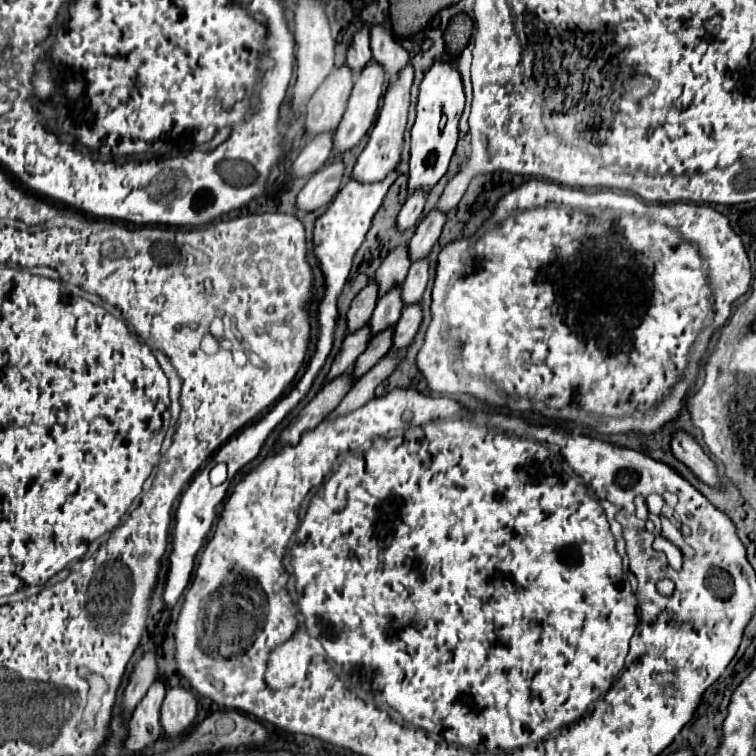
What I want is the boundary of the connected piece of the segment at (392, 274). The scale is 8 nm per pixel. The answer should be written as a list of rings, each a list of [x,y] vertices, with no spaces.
[[[406,246],[394,248],[386,260],[382,262],[382,266],[378,268],[374,280],[378,284],[378,296],[384,296],[388,290],[400,286],[408,274],[410,268],[410,260],[408,260],[408,250]]]

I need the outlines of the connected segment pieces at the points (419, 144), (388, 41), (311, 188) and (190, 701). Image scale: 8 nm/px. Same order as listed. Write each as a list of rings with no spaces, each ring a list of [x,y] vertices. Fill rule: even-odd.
[[[436,62],[424,76],[418,94],[418,114],[412,126],[412,148],[410,148],[410,170],[408,170],[408,194],[418,190],[430,192],[432,186],[446,174],[448,162],[454,154],[458,142],[458,120],[464,110],[464,90],[462,78],[454,62]],[[436,152],[438,160],[426,164],[426,156]]]
[[[382,24],[372,26],[370,30],[370,48],[372,48],[372,60],[376,64],[382,64],[386,70],[386,82],[398,78],[398,74],[408,64],[408,54],[398,42],[398,38],[392,32],[386,32]]]
[[[334,160],[316,174],[312,174],[296,196],[296,208],[302,212],[314,212],[328,206],[340,190],[342,172],[344,172],[344,162]]]
[[[176,686],[176,688],[168,688],[166,698],[162,702],[162,716],[160,716],[160,724],[162,730],[168,738],[176,738],[180,734],[184,734],[194,718],[196,718],[196,698],[192,696],[192,692]]]

